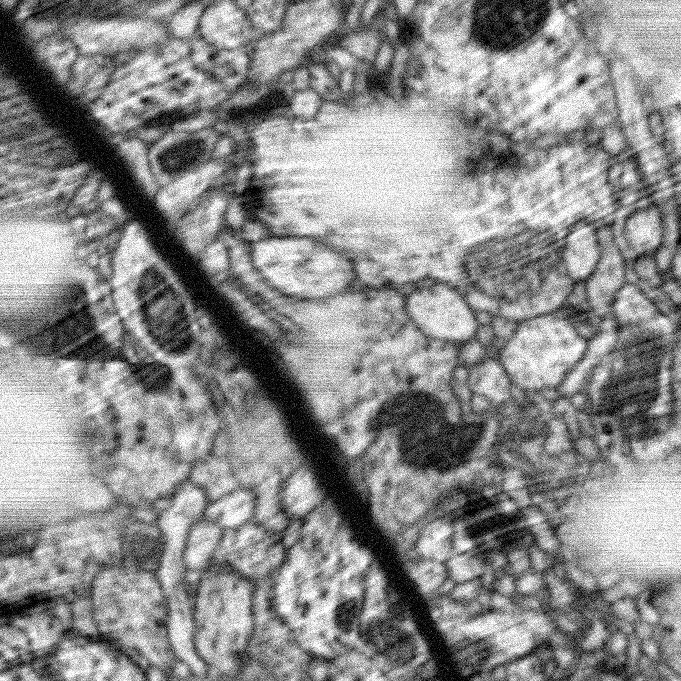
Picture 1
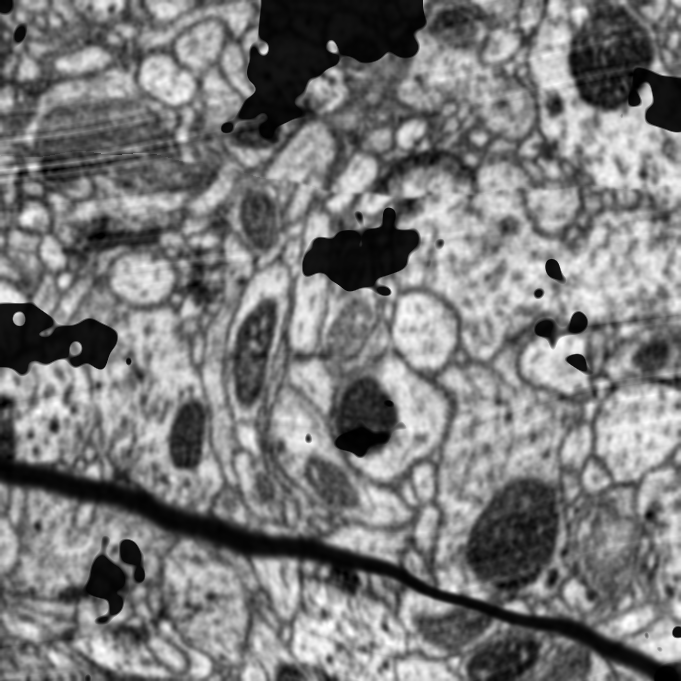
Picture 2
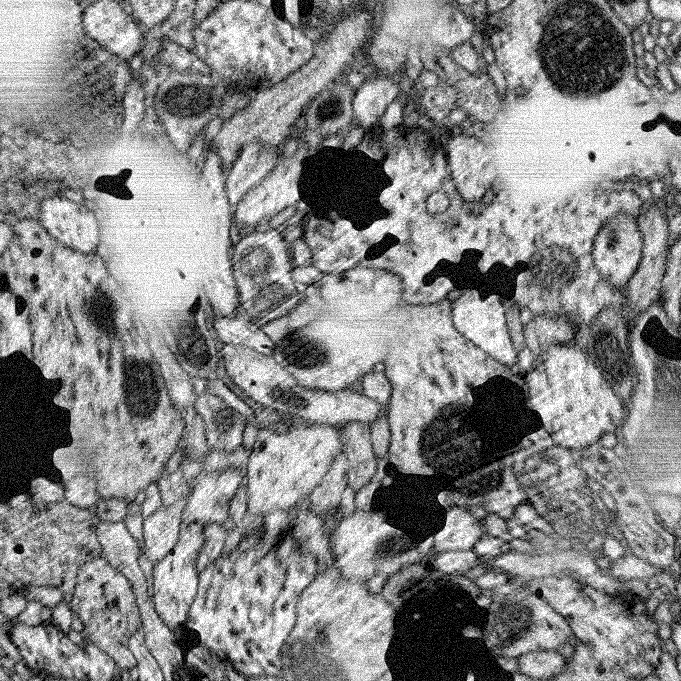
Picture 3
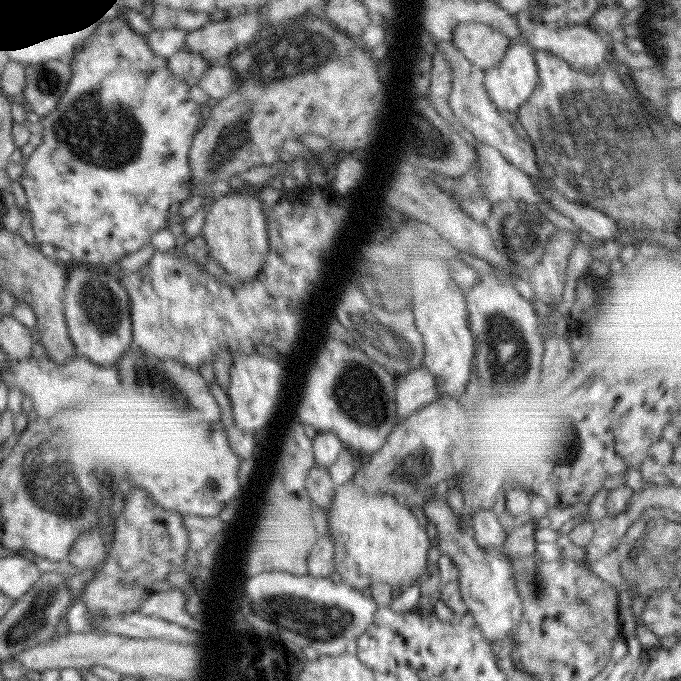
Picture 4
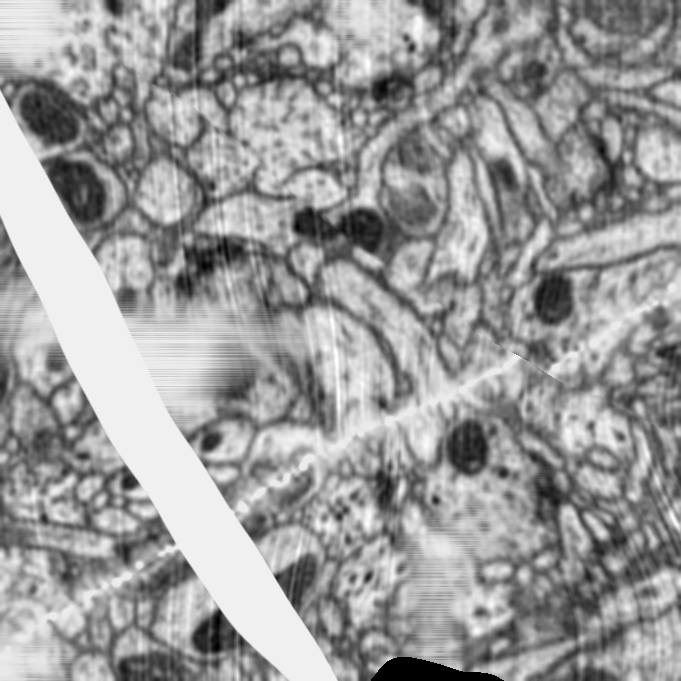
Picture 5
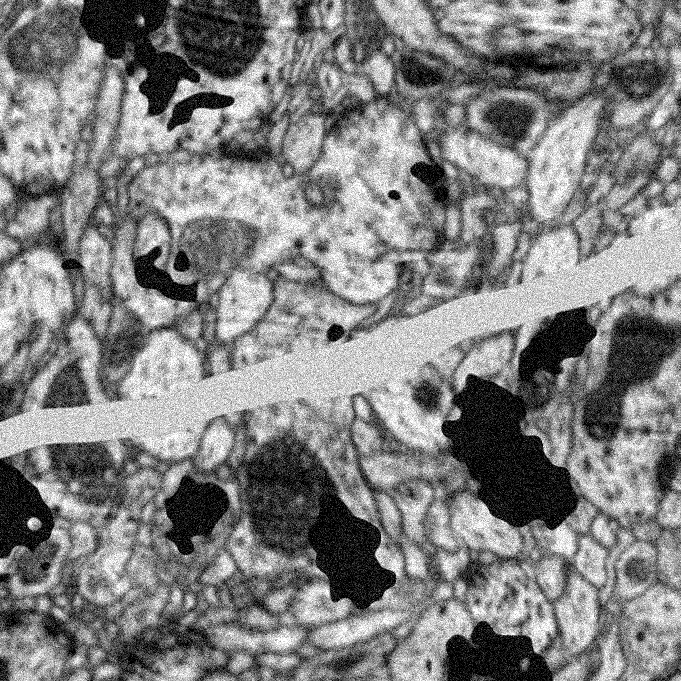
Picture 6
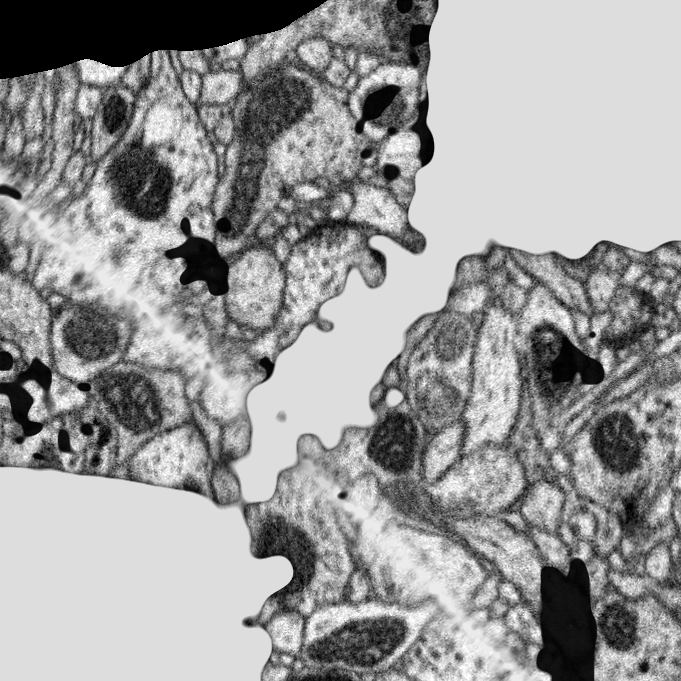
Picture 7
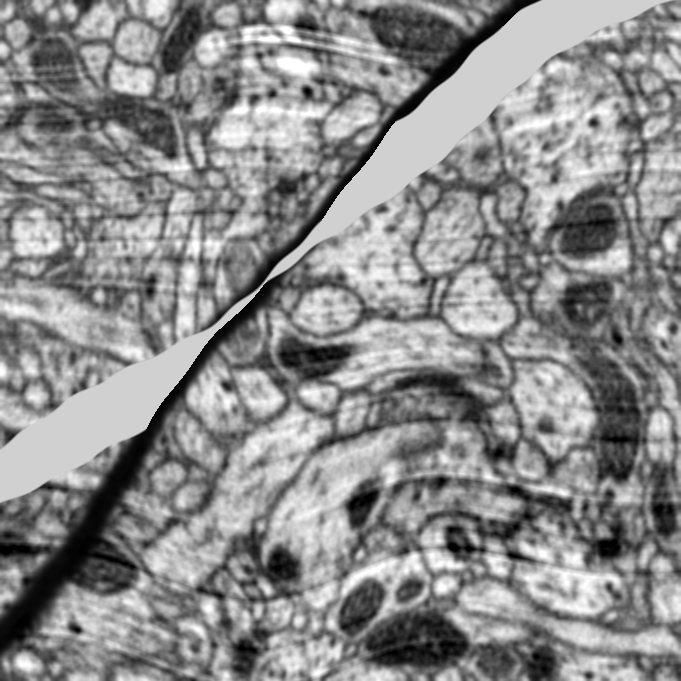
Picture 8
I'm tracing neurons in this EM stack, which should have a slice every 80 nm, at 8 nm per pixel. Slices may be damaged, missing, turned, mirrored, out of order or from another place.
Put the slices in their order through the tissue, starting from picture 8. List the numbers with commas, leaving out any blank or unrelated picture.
8, 5, 7, 4, 2, 3, 6, 1

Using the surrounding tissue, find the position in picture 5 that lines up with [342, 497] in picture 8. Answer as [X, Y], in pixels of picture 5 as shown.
[319, 356]

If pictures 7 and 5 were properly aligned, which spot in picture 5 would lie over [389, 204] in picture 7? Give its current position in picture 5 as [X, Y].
[337, 48]

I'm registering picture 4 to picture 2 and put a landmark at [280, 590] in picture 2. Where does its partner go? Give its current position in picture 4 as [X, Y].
[500, 631]

